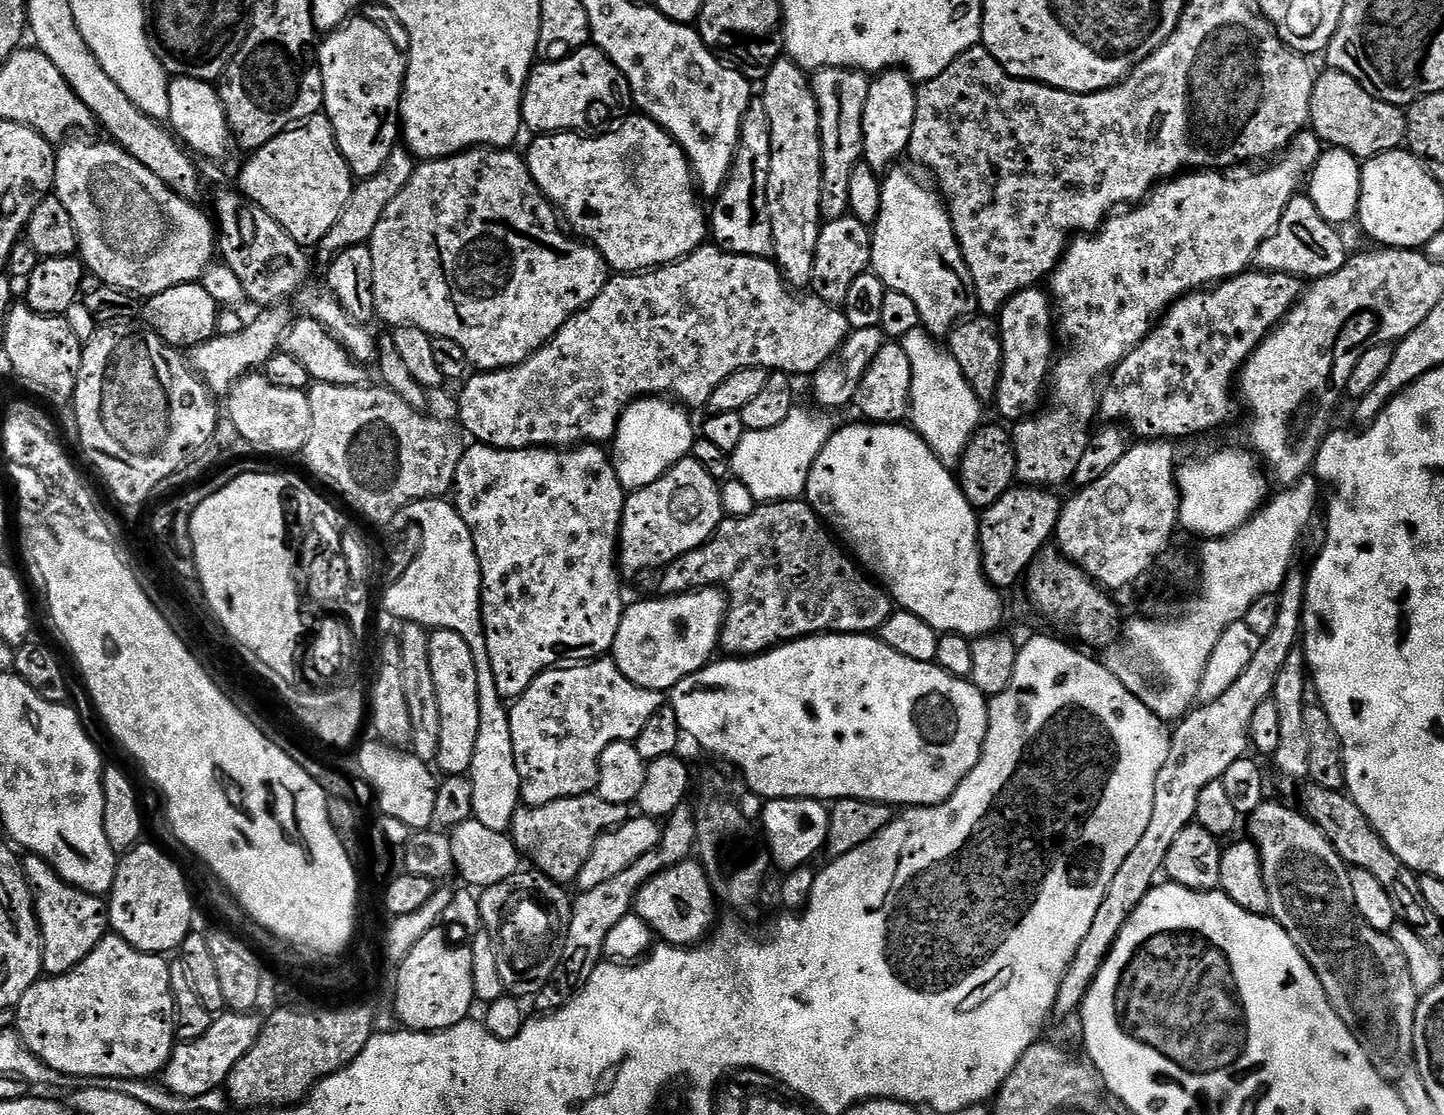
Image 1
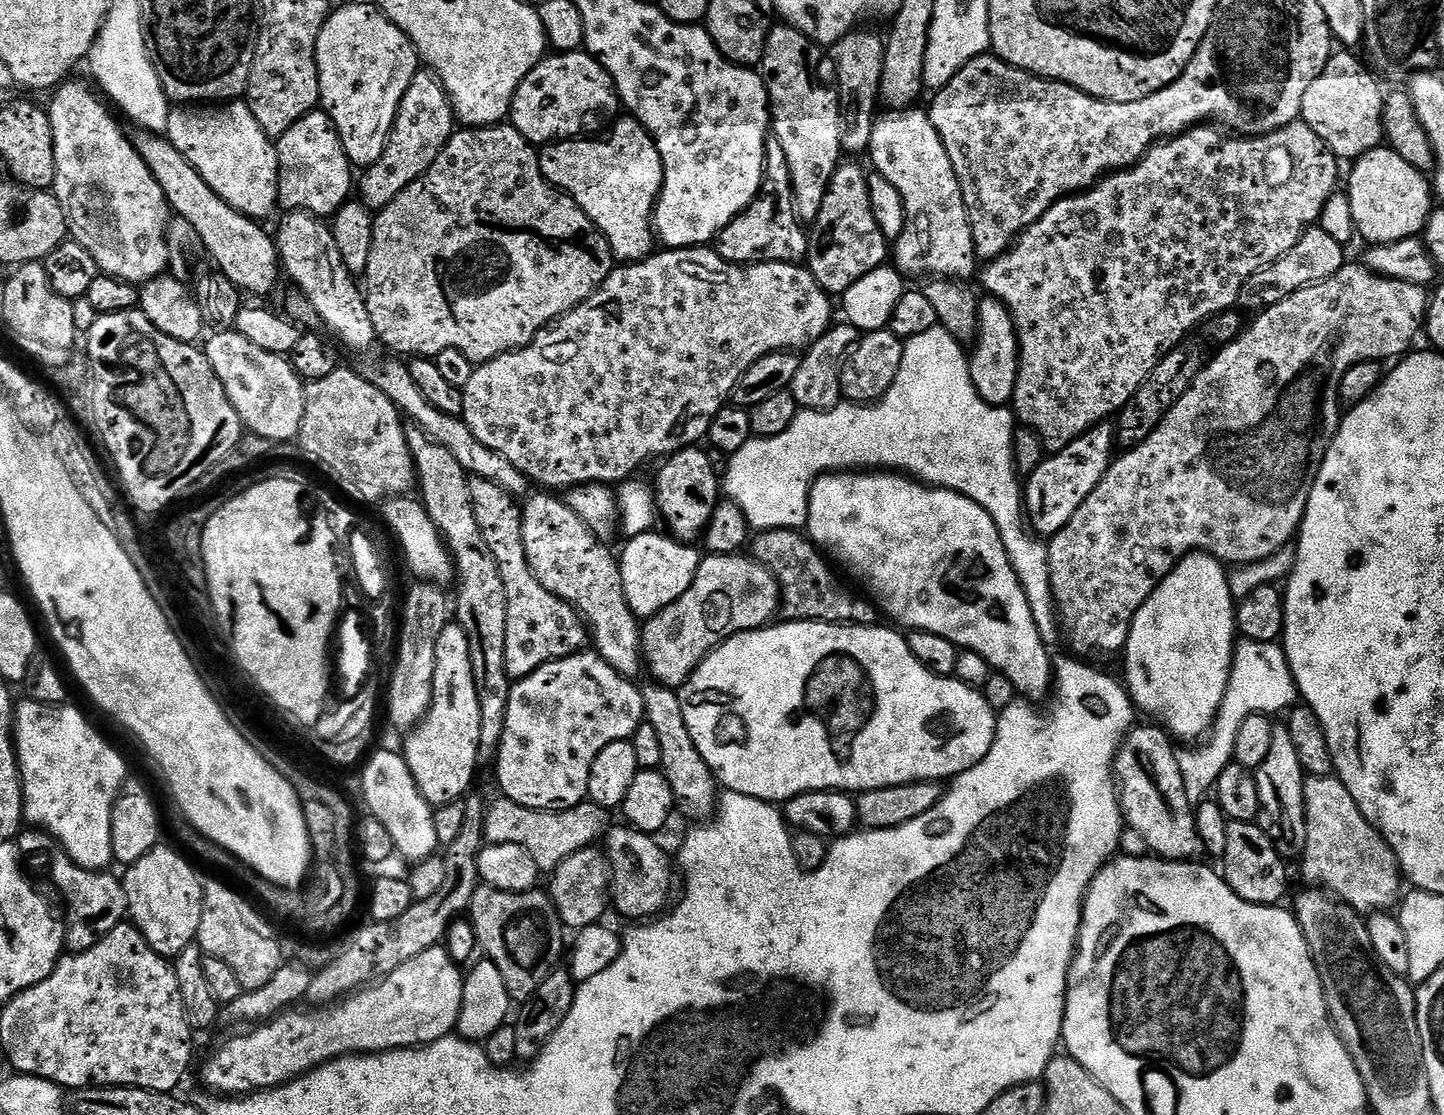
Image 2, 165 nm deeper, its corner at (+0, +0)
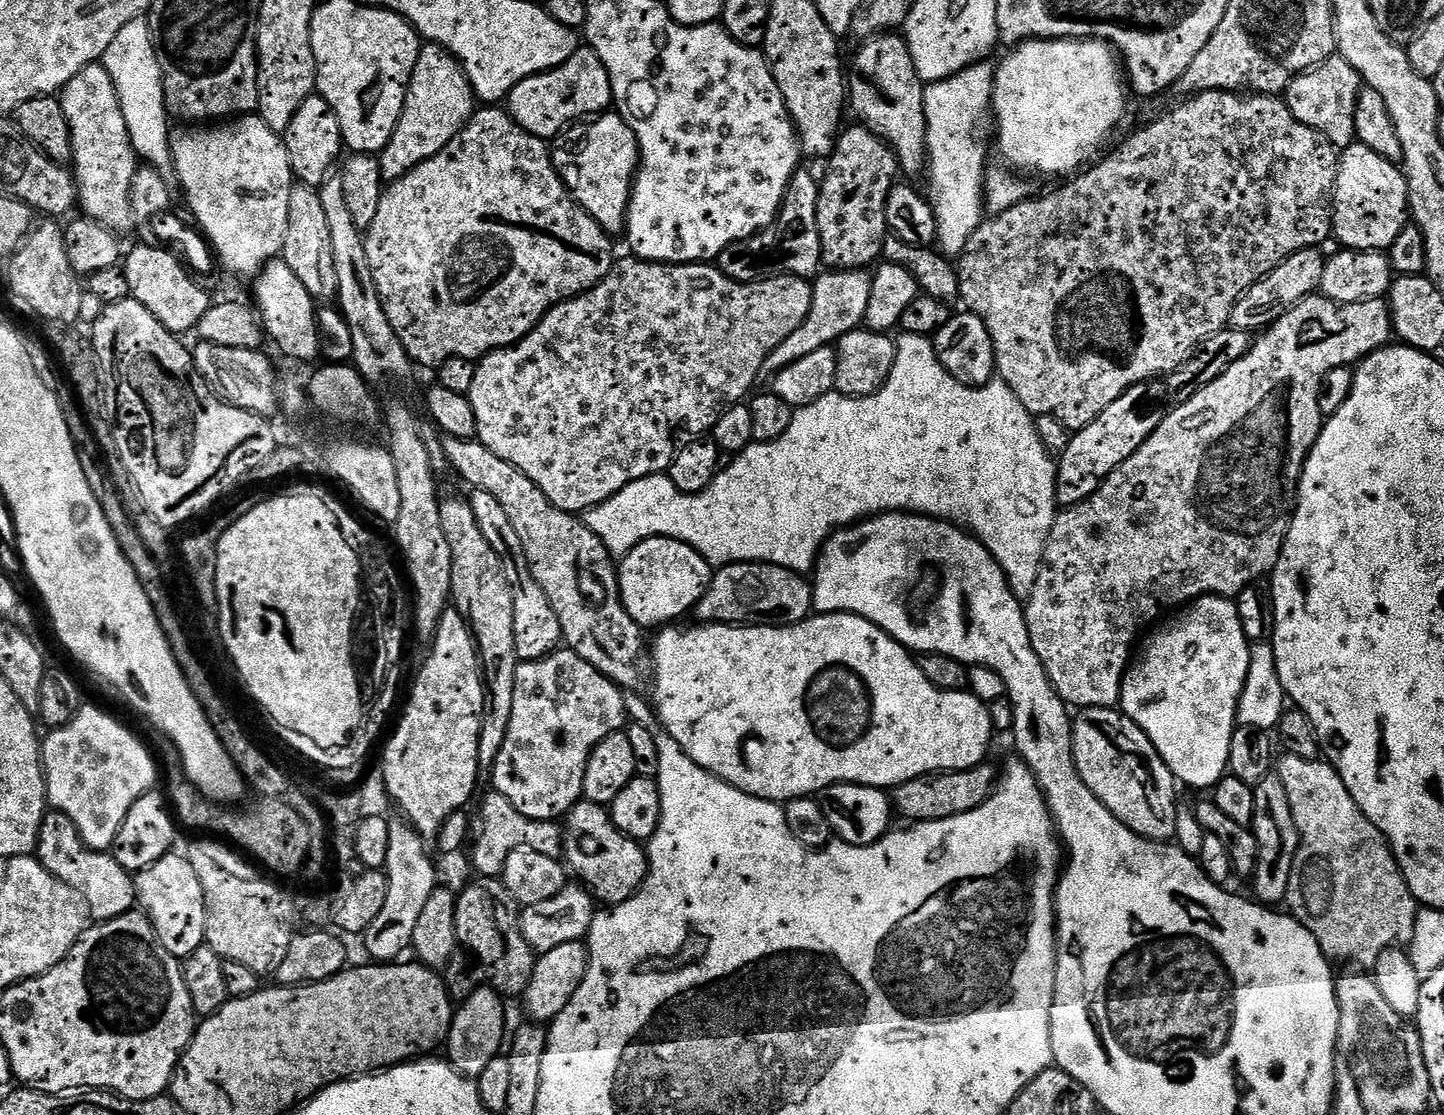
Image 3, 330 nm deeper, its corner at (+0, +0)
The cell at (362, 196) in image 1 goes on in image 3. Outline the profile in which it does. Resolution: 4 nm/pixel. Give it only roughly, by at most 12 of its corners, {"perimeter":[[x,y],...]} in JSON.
{"perimeter":[[425,43],[398,126],[378,153],[401,180],[464,129],[476,94],[455,56]]}

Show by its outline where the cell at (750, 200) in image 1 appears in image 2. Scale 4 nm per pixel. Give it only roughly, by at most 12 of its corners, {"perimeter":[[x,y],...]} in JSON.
{"perimeter":[[766,142],[762,192],[720,231],[732,264],[800,264],[810,236],[795,207],[782,142]]}

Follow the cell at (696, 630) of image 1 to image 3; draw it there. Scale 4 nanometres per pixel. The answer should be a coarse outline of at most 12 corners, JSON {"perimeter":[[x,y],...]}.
{"perimeter":[[725,564],[694,607],[705,624],[787,628],[811,583],[777,564]]}

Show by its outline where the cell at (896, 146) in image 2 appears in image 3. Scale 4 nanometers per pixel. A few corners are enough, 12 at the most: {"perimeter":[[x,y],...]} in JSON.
{"perimeter":[[900,34],[863,41],[846,76],[859,123],[900,172],[928,163],[925,81]]}

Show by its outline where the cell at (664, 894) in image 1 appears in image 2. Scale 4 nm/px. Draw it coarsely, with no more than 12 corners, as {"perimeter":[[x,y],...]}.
{"perimeter":[[607,829],[610,904],[644,922],[668,900],[674,860],[655,835]]}

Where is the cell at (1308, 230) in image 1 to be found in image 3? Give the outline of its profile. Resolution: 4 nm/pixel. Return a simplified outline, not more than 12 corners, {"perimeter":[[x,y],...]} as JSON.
{"perimeter":[[1319,247],[1283,260],[1232,311],[1231,327],[1270,327],[1319,289]]}

